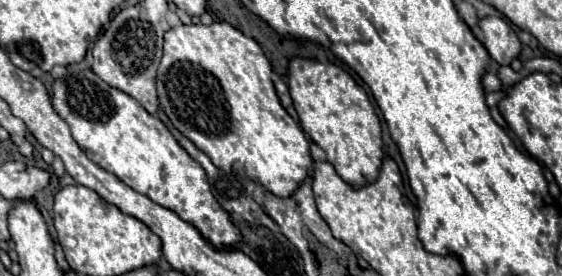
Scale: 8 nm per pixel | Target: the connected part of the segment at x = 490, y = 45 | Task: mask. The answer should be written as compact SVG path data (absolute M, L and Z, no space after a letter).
M500 17L480 19L480 29L484 31L484 47L498 65L510 65L512 57L520 53L520 41L516 31Z

